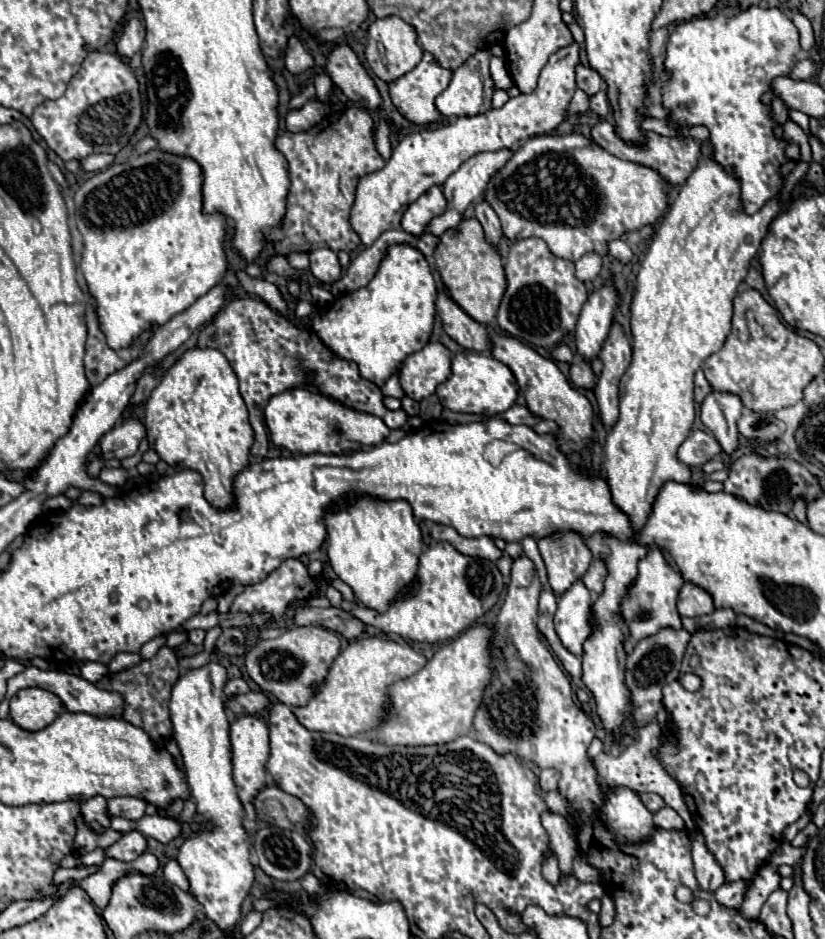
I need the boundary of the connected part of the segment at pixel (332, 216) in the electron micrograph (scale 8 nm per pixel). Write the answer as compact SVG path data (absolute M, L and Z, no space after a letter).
M350 106L340 112L332 112L306 132L284 132L276 140L276 148L288 160L292 182L284 222L268 236L268 242L274 246L276 254L308 254L322 246L334 252L342 250L350 254L360 246L356 232L348 224L354 188L362 176L376 172L386 164L374 146L372 128L374 124L370 114L362 108Z

